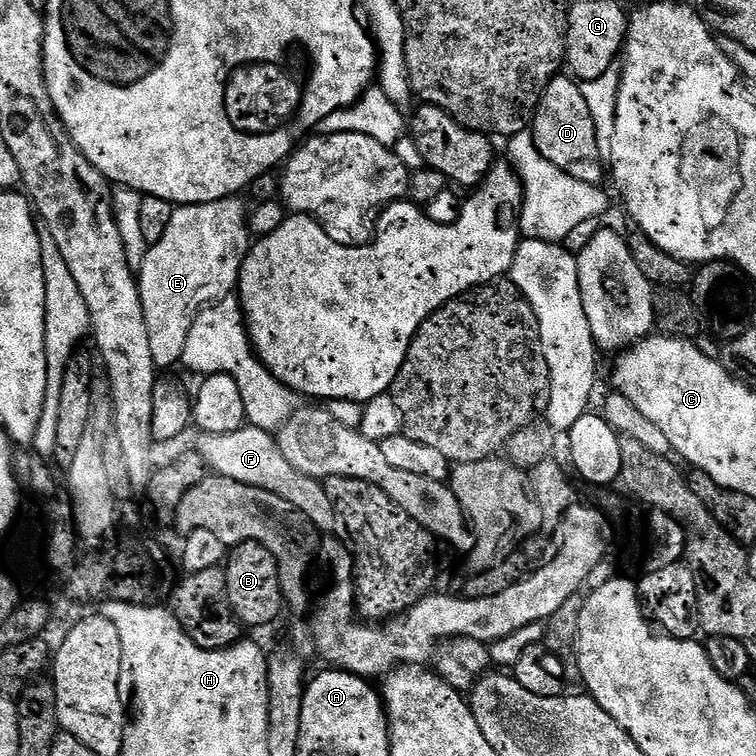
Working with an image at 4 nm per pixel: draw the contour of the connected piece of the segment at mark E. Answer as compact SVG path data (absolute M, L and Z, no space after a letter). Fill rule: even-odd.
M227 196L225 200L218 202L202 202L201 204L182 204L172 209L170 226L166 226L166 234L162 234L162 239L157 244L149 247L145 254L145 260L138 269L138 283L140 285L140 301L142 302L142 314L146 318L146 334L150 336L150 354L154 356L154 362L157 369L172 368L175 364L179 365L184 358L186 350L186 338L194 326L196 317L208 307L209 304L215 304L217 300L224 300L237 291L240 282L240 268L244 264L244 258L248 255L250 247L250 212L246 207L245 201L236 196Z

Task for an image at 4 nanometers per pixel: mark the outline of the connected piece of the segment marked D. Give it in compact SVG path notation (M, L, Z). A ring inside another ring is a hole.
M558 74L548 83L540 96L540 105L536 107L530 131L546 162L554 162L554 166L566 170L587 184L600 186L605 183L606 164L605 161L604 164L600 161L602 140L594 126L590 106L586 106L584 89L575 79Z

